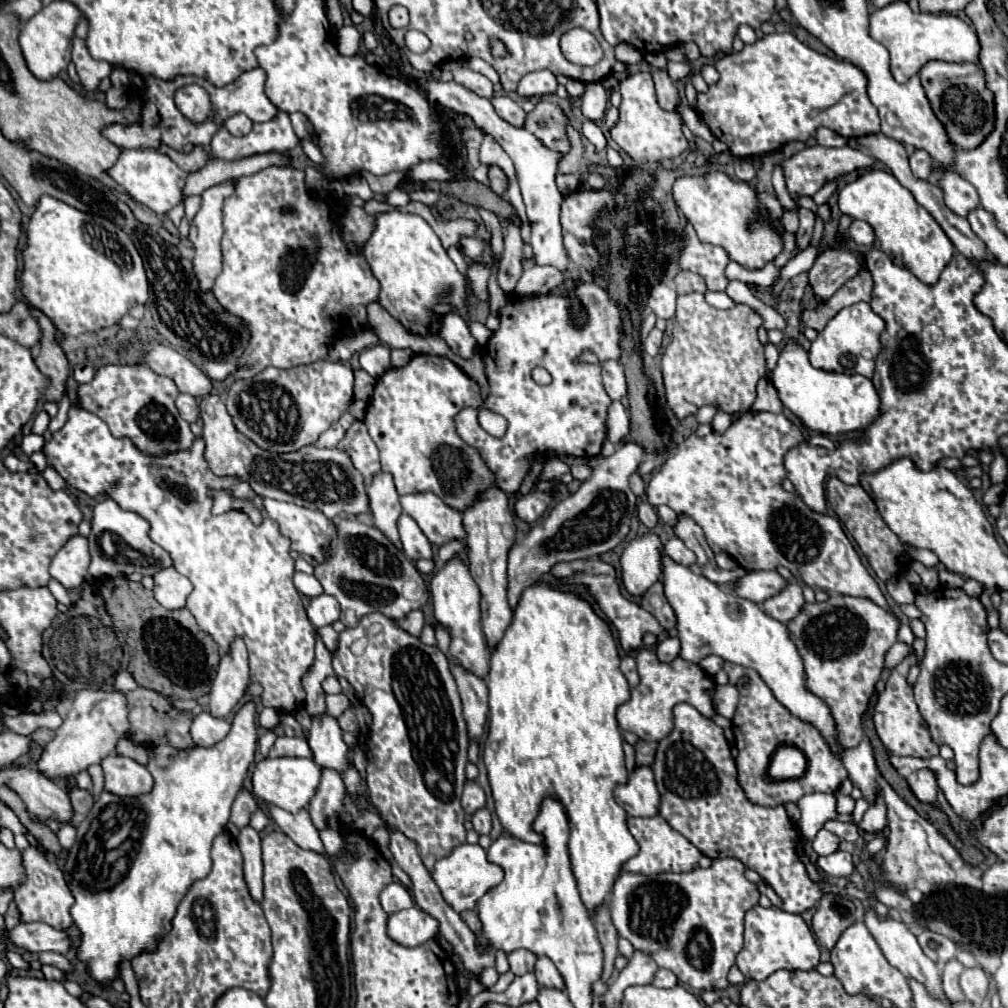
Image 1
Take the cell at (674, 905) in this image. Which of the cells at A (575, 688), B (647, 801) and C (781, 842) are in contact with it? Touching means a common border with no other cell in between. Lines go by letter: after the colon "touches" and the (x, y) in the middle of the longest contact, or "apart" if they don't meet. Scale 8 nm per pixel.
A: touches (613, 885)
B: apart
C: touches (732, 857)

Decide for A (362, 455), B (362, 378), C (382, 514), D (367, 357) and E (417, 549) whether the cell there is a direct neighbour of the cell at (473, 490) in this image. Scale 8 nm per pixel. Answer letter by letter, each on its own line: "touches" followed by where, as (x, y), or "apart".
A: touches (373, 442)
B: touches (371, 395)
C: touches (393, 481)
D: touches (384, 372)
E: apart

